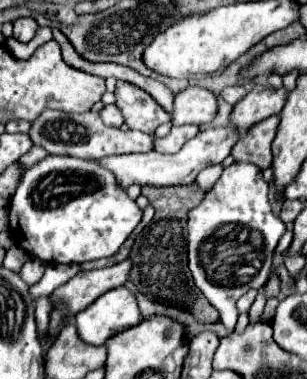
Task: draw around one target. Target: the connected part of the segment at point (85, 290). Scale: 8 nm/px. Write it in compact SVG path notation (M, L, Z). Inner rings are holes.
M124 260L120 264L102 268L102 270L92 270L92 272L78 272L72 280L62 284L58 290L52 292L52 304L64 302L68 306L68 318L66 324L70 322L72 314L78 314L86 306L90 306L98 296L104 292L122 286L128 280L128 274L132 270L132 262Z

